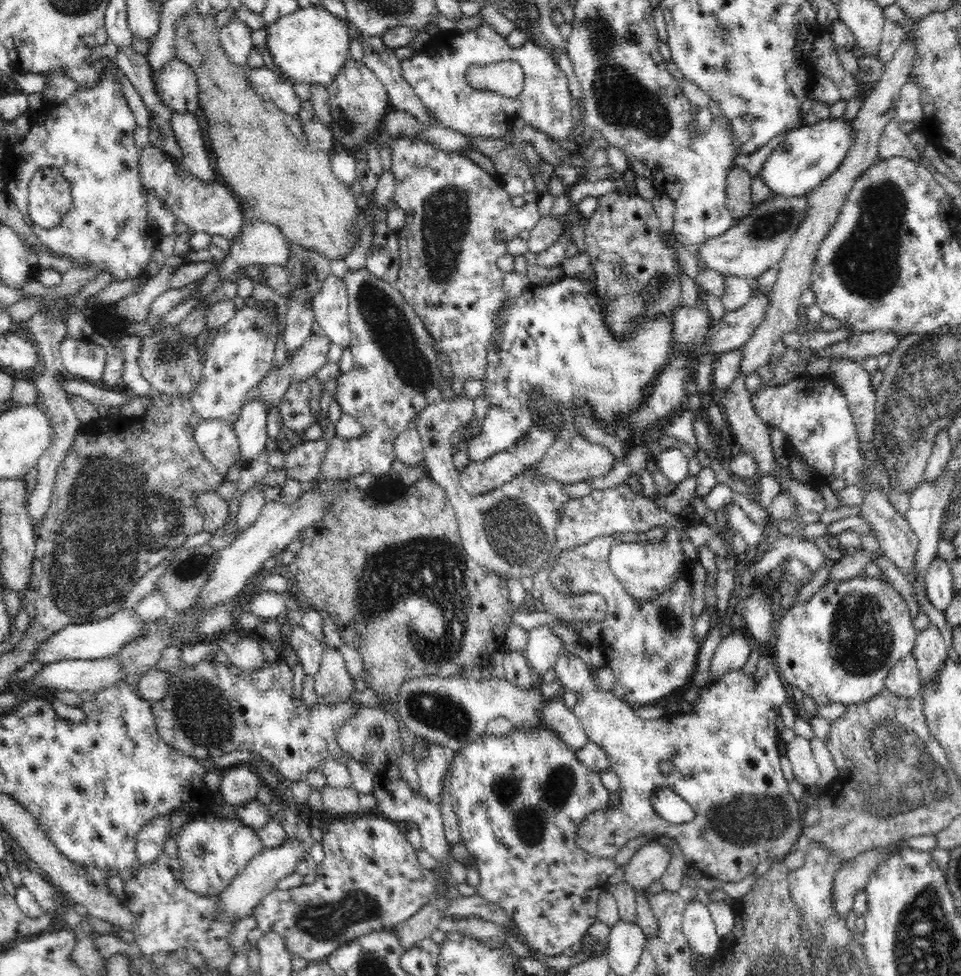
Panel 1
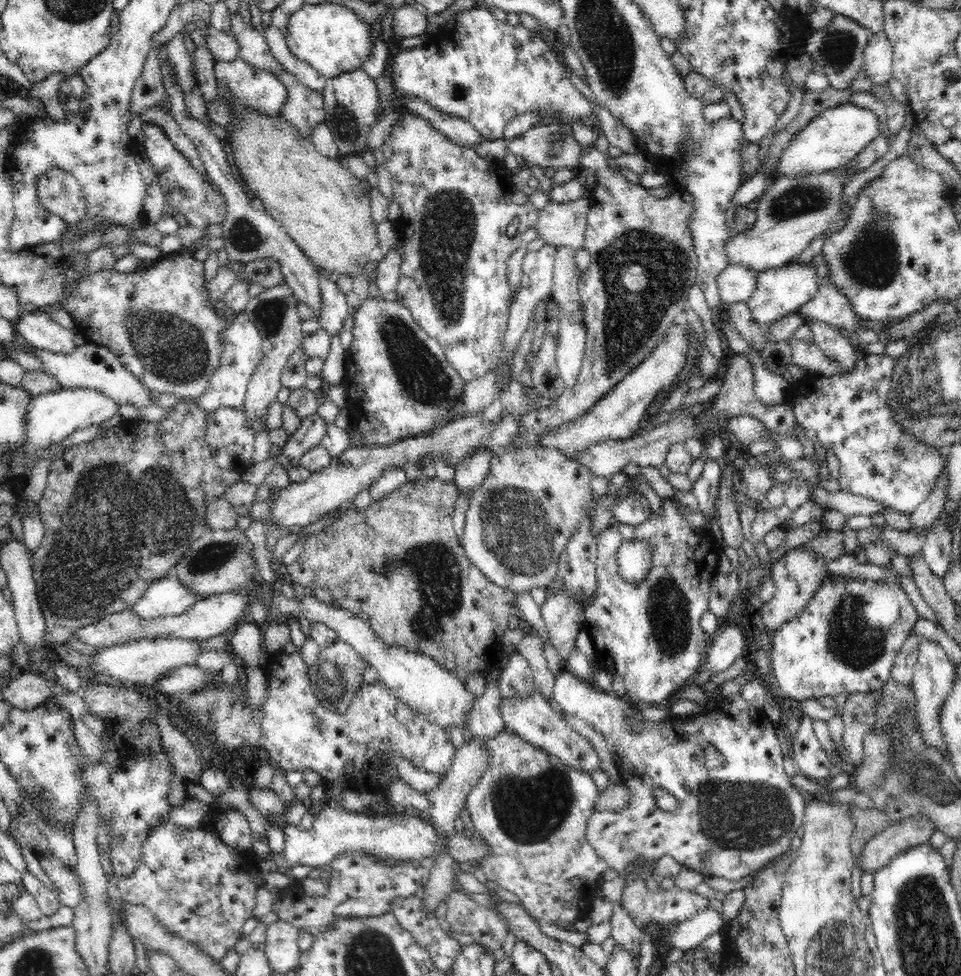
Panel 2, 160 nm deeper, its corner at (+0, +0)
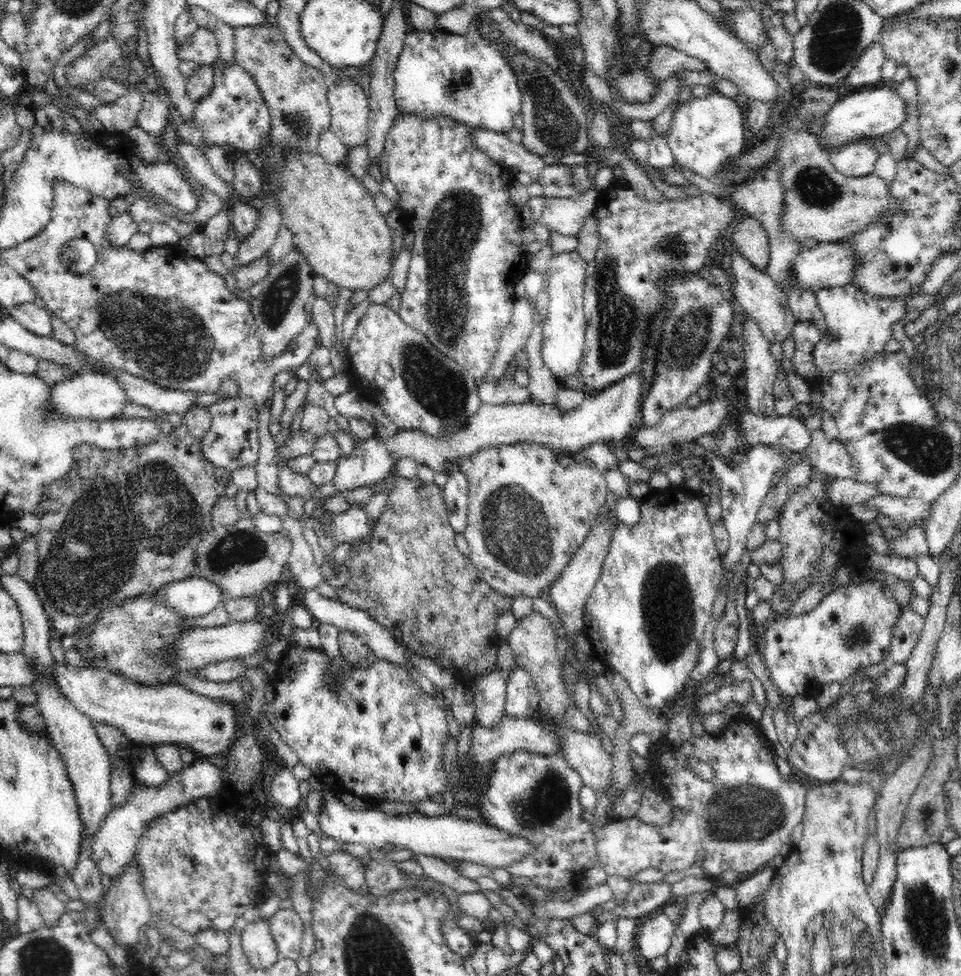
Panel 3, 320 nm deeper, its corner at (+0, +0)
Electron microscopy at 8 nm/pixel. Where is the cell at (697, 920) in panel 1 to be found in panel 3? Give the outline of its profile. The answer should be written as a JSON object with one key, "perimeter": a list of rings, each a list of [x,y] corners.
{"perimeter":[[[662,910],[648,914],[639,923],[635,932],[635,941],[640,956],[653,959],[666,955],[672,942],[674,927]]]}

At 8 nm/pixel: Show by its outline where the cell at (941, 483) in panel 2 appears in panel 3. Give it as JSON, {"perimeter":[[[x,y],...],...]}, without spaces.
{"perimeter":[[[917,521],[916,523],[911,523],[911,525],[912,527],[908,528],[907,531],[904,530],[904,534],[901,537],[888,540],[891,552],[894,556],[912,559],[921,555],[930,555],[924,532],[926,523]]]}

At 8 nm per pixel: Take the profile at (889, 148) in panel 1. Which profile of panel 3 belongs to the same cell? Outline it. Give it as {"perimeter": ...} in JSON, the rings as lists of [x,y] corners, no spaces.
{"perimeter":[[[862,140],[832,149],[827,157],[836,171],[850,177],[862,177],[873,173],[879,152],[873,144]]]}

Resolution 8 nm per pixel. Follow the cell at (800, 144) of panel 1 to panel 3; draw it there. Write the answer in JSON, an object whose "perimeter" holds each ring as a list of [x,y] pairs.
{"perimeter":[[[883,82],[874,88],[865,88],[843,96],[824,116],[824,124],[816,141],[827,154],[828,151],[839,149],[842,145],[866,140],[868,137],[880,137],[896,130],[907,118],[907,105],[897,94],[896,87]]]}

